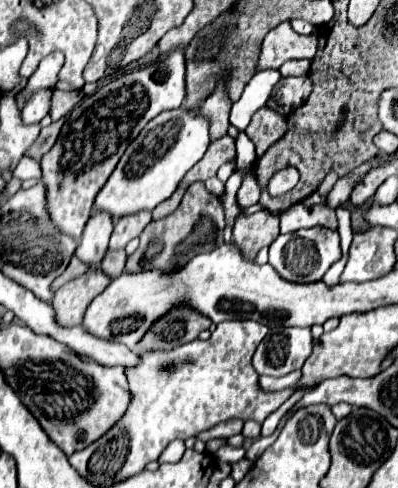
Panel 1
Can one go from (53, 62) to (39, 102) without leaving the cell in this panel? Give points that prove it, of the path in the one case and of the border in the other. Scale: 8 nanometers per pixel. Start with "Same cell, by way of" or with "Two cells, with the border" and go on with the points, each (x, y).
Two cells, with the border (21, 112), (23, 111), (24, 105), (27, 103), (28, 97), (32, 96), (32, 93), (38, 92), (39, 90), (49, 88), (52, 89)

